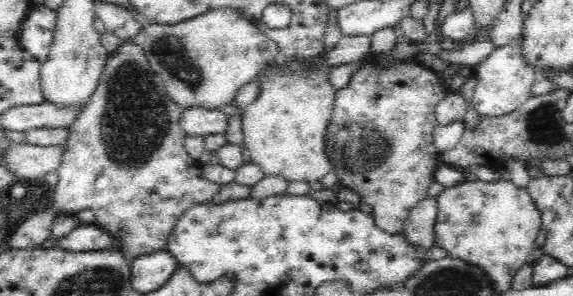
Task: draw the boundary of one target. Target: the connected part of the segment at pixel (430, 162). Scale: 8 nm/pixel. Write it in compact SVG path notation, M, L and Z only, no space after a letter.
M382 53L371 54L370 58L362 63L360 67L354 69L354 73L350 76L349 83L345 87L336 89L334 94L333 112L330 114L329 122L326 125L325 131L325 154L329 159L332 170L335 171L338 177L338 184L346 186L349 190L356 192L361 197L361 201L365 202L372 208L372 217L375 219L376 225L392 235L402 234L402 230L410 215L411 209L421 200L428 198L427 188L429 184L434 182L434 172L440 162L440 152L434 145L433 128L437 126L437 117L435 115L436 104L445 98L449 92L449 88L445 86L439 70L425 69L423 65L416 61L416 59L393 59L391 63L385 66Z

